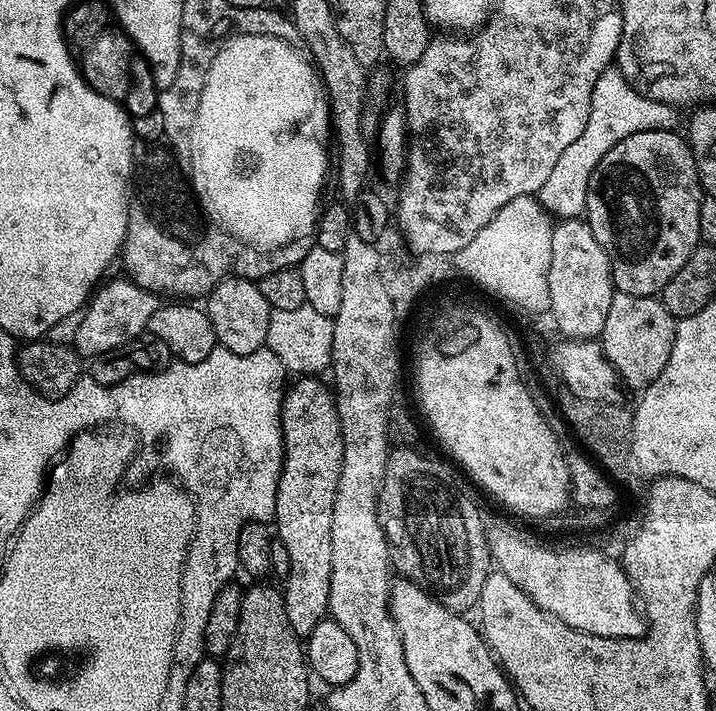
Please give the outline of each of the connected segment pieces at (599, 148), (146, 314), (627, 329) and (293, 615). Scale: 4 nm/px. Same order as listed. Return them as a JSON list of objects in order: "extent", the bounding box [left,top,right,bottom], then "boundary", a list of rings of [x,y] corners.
[{"extent":[538,66,666,220],"boundary":[[[609,66],[594,82],[594,94],[590,94],[590,118],[586,118],[586,130],[578,134],[578,138],[566,146],[566,151],[558,158],[554,171],[546,183],[541,186],[538,199],[548,215],[560,220],[574,220],[585,215],[588,206],[588,187],[590,174],[602,162],[602,158],[622,138],[630,138],[630,134],[638,134],[646,130],[665,127],[664,112],[666,105],[650,98],[637,90],[624,77],[619,67]]]},{"extent":[74,278,162,357],"boundary":[[[127,278],[110,280],[101,283],[93,291],[86,305],[86,311],[80,317],[74,347],[81,357],[97,356],[106,350],[114,350],[136,336],[145,335],[150,318],[162,303],[157,293],[148,292],[142,286],[135,284],[133,280]]]},{"extent":[598,292,677,390],"boundary":[[[616,292],[610,302],[610,314],[598,337],[602,350],[617,377],[628,388],[643,390],[662,374],[666,362],[670,362],[670,350],[676,341],[677,317],[666,310],[663,299],[656,296],[635,296]]]},{"extent":[274,375,344,638],"boundary":[[[301,375],[293,380],[293,384],[291,381],[287,385],[284,404],[280,407],[284,465],[276,495],[274,532],[290,553],[290,574],[282,580],[286,618],[290,618],[290,626],[297,636],[307,638],[314,626],[329,615],[334,494],[342,470],[344,443],[340,416],[329,385],[324,385],[315,375]]]}]

